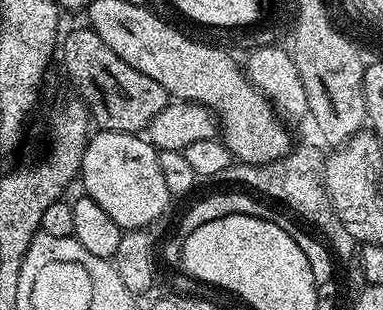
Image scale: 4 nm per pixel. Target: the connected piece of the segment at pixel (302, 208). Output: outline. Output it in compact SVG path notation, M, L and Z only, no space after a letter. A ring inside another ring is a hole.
M302 145L299 149L298 146L291 148L289 153L272 163L263 165L231 163L222 172L221 180L223 182L235 181L233 183L235 186L261 195L263 198L285 207L291 214L299 213L307 221L307 223L305 222L307 226L315 225L319 229L317 232L324 238L325 244L332 250L333 256L339 262L345 263L356 257L356 242L352 235L345 230L344 223L338 217L337 211L334 210L333 203L330 201L329 193L325 187L323 162L324 153L321 153L316 146Z

